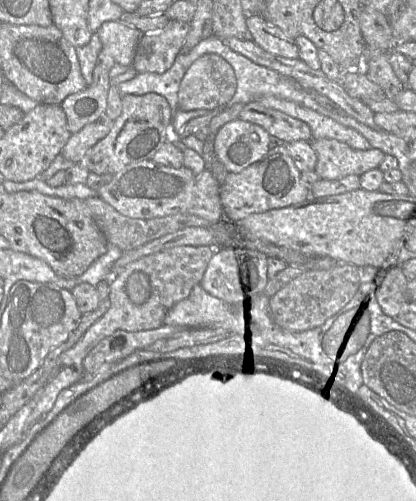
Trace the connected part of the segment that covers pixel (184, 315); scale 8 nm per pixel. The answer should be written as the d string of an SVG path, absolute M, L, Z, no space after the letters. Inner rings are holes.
M196 284L186 299L176 303L167 312L164 324L177 328L223 329L228 335L242 338L251 333L251 321L246 318L246 305L226 303L207 293L200 284Z

